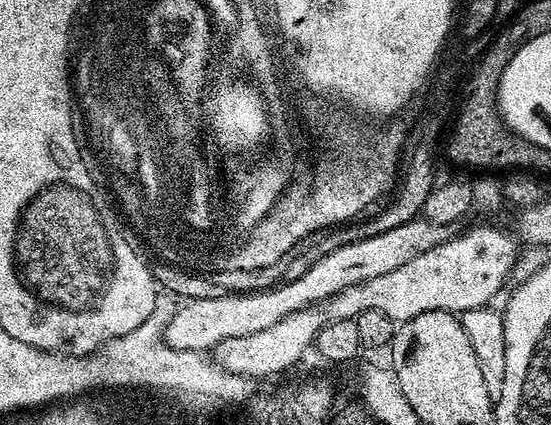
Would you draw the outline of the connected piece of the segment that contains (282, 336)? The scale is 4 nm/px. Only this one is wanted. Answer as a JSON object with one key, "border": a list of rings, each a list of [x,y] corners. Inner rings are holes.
{"border":[[[473,226],[458,238],[451,236],[443,244],[431,248],[431,252],[407,260],[400,268],[383,272],[383,276],[371,276],[371,280],[363,280],[363,284],[351,284],[351,288],[343,288],[343,292],[323,302],[283,316],[279,324],[271,324],[271,328],[263,328],[263,332],[223,339],[215,347],[216,361],[230,374],[258,380],[295,365],[304,356],[305,349],[316,343],[317,333],[329,322],[355,320],[363,312],[374,310],[383,312],[394,324],[400,324],[423,312],[445,310],[460,316],[466,310],[489,306],[501,285],[510,281],[509,273],[517,262],[519,242],[510,231],[509,234],[497,226]]]}

